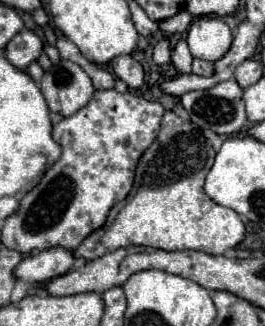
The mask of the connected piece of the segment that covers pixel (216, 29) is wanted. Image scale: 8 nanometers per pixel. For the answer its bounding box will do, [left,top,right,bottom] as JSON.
[187,16,231,62]

